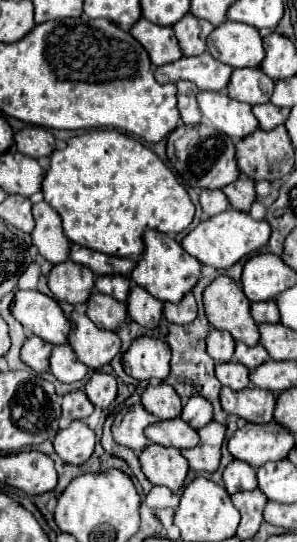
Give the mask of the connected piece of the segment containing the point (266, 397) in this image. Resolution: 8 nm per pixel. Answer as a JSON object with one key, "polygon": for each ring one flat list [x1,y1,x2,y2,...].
{"polygon":[[222,387,220,391,222,409,226,413,238,415,252,423,268,423,274,419,274,407,276,397,274,393,258,387,246,387,242,391,232,391,228,387]]}

